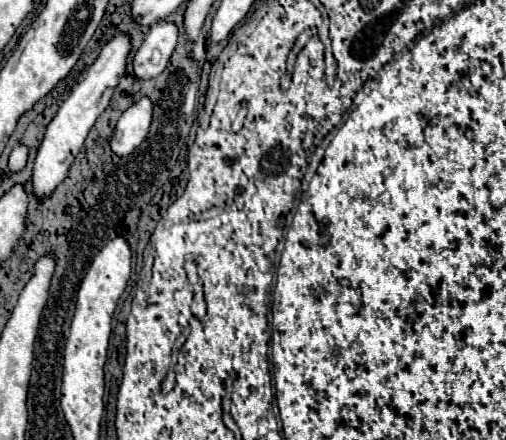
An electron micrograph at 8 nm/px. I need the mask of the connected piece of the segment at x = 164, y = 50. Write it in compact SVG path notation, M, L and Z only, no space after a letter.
M158 21L150 27L144 43L134 55L134 77L136 79L148 79L158 77L174 53L178 41L178 27L168 21Z

